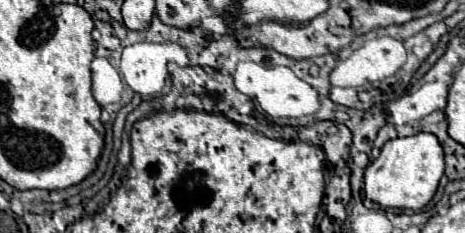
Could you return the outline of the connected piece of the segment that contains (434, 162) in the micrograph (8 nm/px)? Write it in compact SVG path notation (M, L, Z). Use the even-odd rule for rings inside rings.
M419 132L407 138L395 138L385 142L381 154L367 166L363 190L365 196L379 206L385 208L409 208L421 210L435 194L439 180L443 176L445 162L443 162L443 148L437 136L429 132Z

